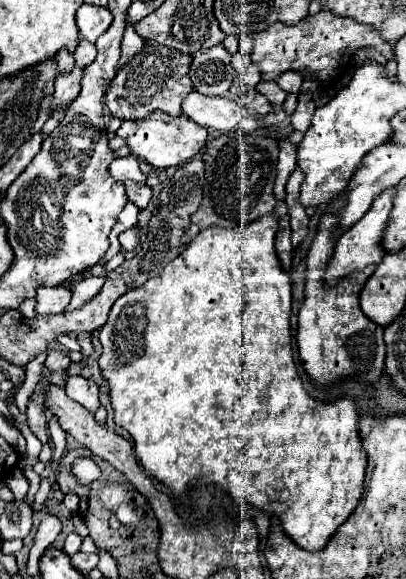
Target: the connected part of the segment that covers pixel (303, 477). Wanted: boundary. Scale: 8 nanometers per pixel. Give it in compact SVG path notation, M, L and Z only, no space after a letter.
M265 215L243 229L221 229L221 227L207 227L199 231L199 235L173 259L159 277L143 283L141 287L127 291L121 299L111 307L107 323L99 329L99 341L103 353L99 357L101 377L107 381L111 407L115 411L115 423L129 431L135 453L143 465L143 469L157 480L167 485L176 502L181 507L194 506L189 500L188 491L199 485L199 481L219 485L229 495L235 497L237 505L249 503L255 509L267 513L269 517L279 519L283 531L303 549L321 551L331 535L345 523L345 519L355 511L361 493L363 493L363 477L367 457L361 447L359 431L357 431L357 407L353 399L337 399L333 403L319 403L305 393L301 377L297 375L293 355L291 355L291 279L289 273L283 271L273 239L277 233L277 219L275 215Z

